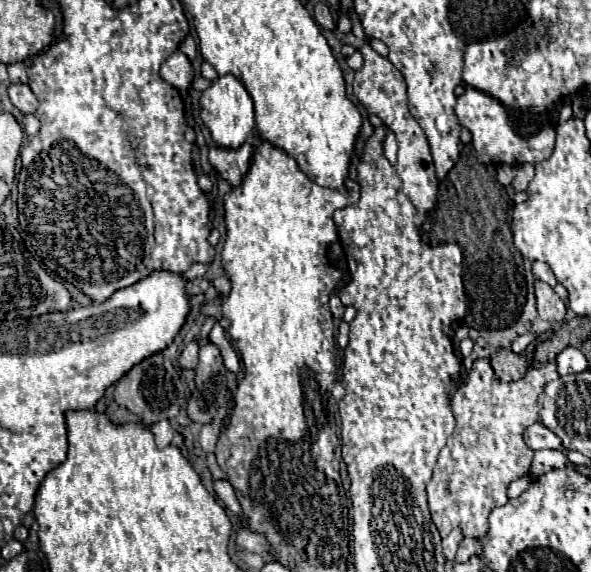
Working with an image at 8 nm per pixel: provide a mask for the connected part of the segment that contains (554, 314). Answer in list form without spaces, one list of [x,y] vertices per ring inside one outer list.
[[[536,280],[536,302],[538,302],[538,316],[548,322],[562,322],[566,316],[566,304],[560,296],[544,282]]]

